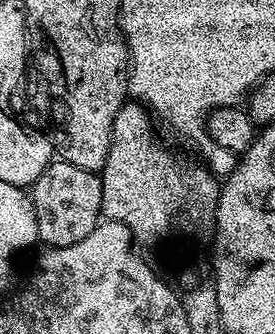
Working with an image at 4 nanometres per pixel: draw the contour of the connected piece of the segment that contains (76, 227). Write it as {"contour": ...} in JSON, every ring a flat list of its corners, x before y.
{"contour":[[62,160,52,161,29,190,35,209,39,242,50,248,77,244,77,240,85,240,85,236,89,236,89,232,93,232,93,228,101,221,102,187,102,177,96,171,77,168,77,164]]}

